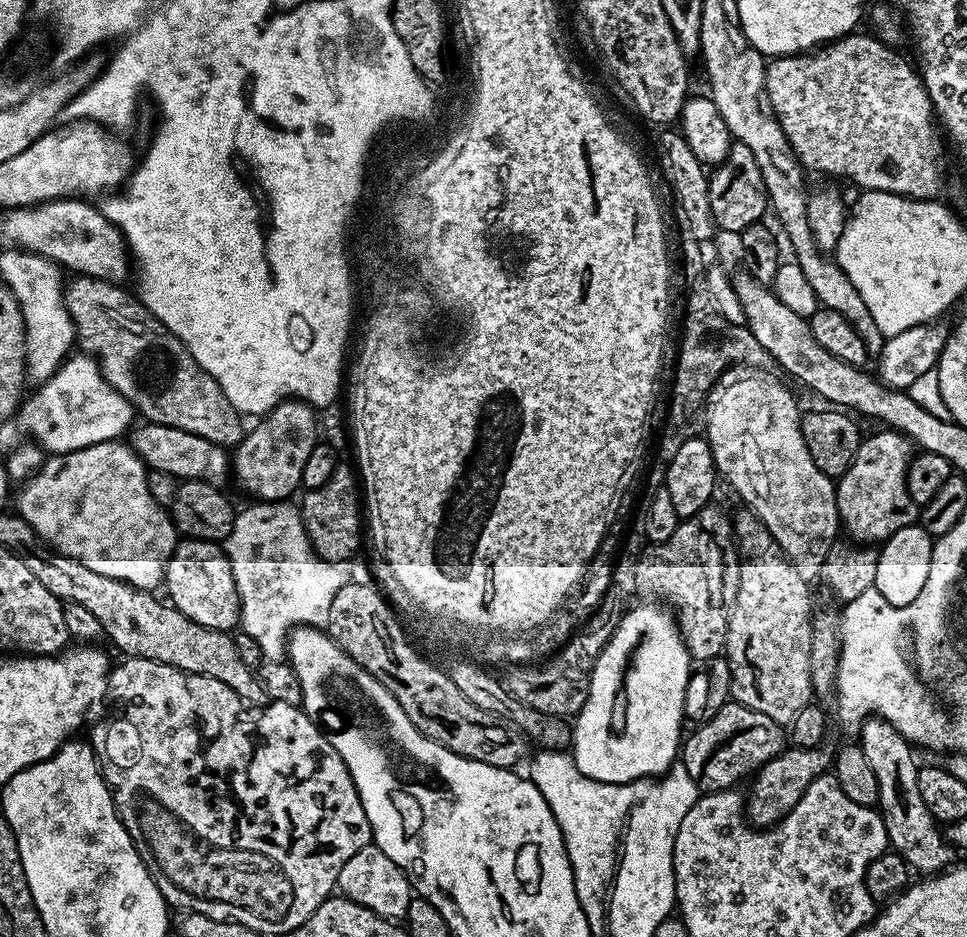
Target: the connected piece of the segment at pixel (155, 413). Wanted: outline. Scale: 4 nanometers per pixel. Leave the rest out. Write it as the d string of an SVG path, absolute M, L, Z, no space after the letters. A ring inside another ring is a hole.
M77 274L67 281L64 309L76 327L79 351L95 359L106 382L110 382L114 390L122 394L122 398L130 401L133 409L139 415L140 412L144 415L141 417L145 421L162 426L178 426L178 430L190 430L190 434L198 434L198 438L206 438L206 442L220 444L225 450L235 449L246 435L246 424L243 424L245 421L241 413L236 411L230 398L222 394L222 386L218 386L218 382L214 382L214 378L210 378L210 374L202 370L198 362L194 362L184 343L135 295L128 296L126 288L110 281Z

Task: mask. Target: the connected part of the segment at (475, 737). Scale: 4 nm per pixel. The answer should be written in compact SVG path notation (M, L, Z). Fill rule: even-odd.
M349 582L338 590L338 594L334 594L326 625L332 641L350 654L360 668L365 668L375 680L382 682L382 686L386 686L394 698L398 698L398 706L406 710L406 718L410 718L410 722L414 722L414 726L418 726L426 738L468 760L486 762L486 766L515 769L516 763L524 756L524 733L502 717L483 712L474 706L474 702L470 702L470 698L455 691L447 671L439 672L430 661L423 660L412 649L413 641L406 632L404 637L397 613L387 599L369 584Z

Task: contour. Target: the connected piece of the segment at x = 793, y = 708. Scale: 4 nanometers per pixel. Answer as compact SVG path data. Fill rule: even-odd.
M751 510L743 511L734 516L734 535L741 559L740 589L736 591L736 600L732 603L723 651L732 671L731 699L758 714L766 714L766 718L774 718L774 722L781 726L788 726L814 700L810 682L810 634L814 611L812 596L808 593L810 584L784 557L784 552L764 523L757 520Z

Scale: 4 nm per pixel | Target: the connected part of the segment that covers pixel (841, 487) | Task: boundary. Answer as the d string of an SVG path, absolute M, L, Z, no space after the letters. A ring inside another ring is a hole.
M880 430L873 436L865 435L850 466L835 481L836 513L840 516L843 531L848 531L853 541L861 546L876 546L889 540L898 530L917 523L918 505L908 493L908 466L914 459L914 445L906 436L891 430Z

